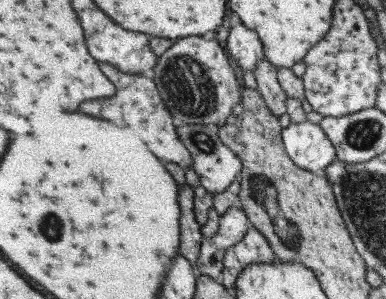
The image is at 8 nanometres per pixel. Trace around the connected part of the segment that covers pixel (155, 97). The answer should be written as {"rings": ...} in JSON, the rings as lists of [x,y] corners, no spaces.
{"rings":[[[100,61],[98,65],[102,73],[116,85],[116,95],[104,101],[84,101],[84,105],[80,105],[80,111],[112,123],[130,137],[134,135],[134,139],[140,139],[144,145],[148,145],[148,149],[156,157],[171,161],[182,168],[191,167],[192,156],[180,141],[170,110],[164,105],[156,82],[141,74],[122,73],[104,61]]]}

